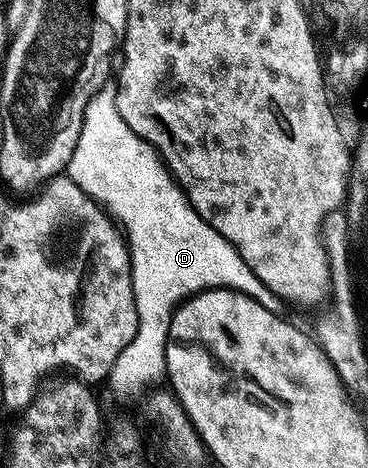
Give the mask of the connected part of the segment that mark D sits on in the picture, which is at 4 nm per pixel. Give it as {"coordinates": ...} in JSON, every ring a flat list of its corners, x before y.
{"coordinates":[[108,79,88,103,81,135,77,139,77,147,69,159,65,173,73,179,73,183,77,183,77,187,81,187,81,191,85,191,85,195,89,195,103,206,125,230,125,240,131,254,131,282,139,322,137,335,133,335,129,347,125,347,121,355,117,355,117,363,113,363,111,368,109,386,111,385,117,396,123,397,144,387,154,386,162,382,159,380,167,377,171,317,177,311,177,306,186,302,188,297,202,294,205,289,233,289,236,294,248,297,254,304,265,307,267,313,272,313,275,309,285,309,285,303,277,295,273,295,273,291,269,291,269,287,265,287,261,279,257,279,257,275,253,275,253,271,245,263,245,259,241,259,238,251,221,234,213,231,213,227,205,223,201,215,197,215,197,211,191,206,182,189,175,184,174,177,168,172,154,147,138,137,129,127,129,123,121,119,121,111,117,111,115,87,116,82]]}

